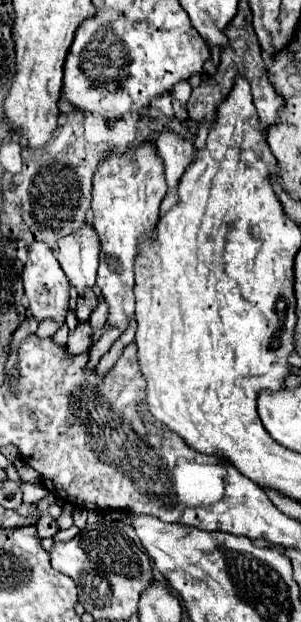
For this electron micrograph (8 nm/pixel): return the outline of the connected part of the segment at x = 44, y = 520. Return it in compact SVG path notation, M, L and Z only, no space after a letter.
M49 492L44 498L36 502L39 509L39 521L36 524L37 536L40 539L52 538L59 530L57 522L48 512L52 504L62 504L62 500L52 492Z

